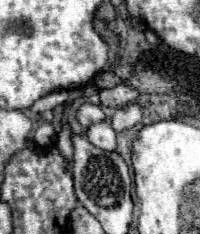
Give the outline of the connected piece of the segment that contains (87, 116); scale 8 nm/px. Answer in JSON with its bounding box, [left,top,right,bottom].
[76,104,104,126]

